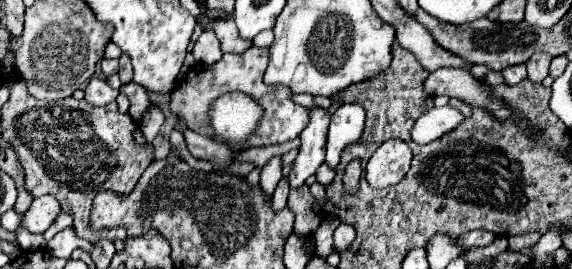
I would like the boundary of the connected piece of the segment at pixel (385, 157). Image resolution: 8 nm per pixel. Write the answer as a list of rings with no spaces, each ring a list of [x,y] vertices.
[[[388,140],[382,144],[374,156],[370,158],[366,172],[368,172],[368,182],[374,188],[388,188],[398,184],[402,176],[406,176],[410,168],[410,148],[404,140]]]

